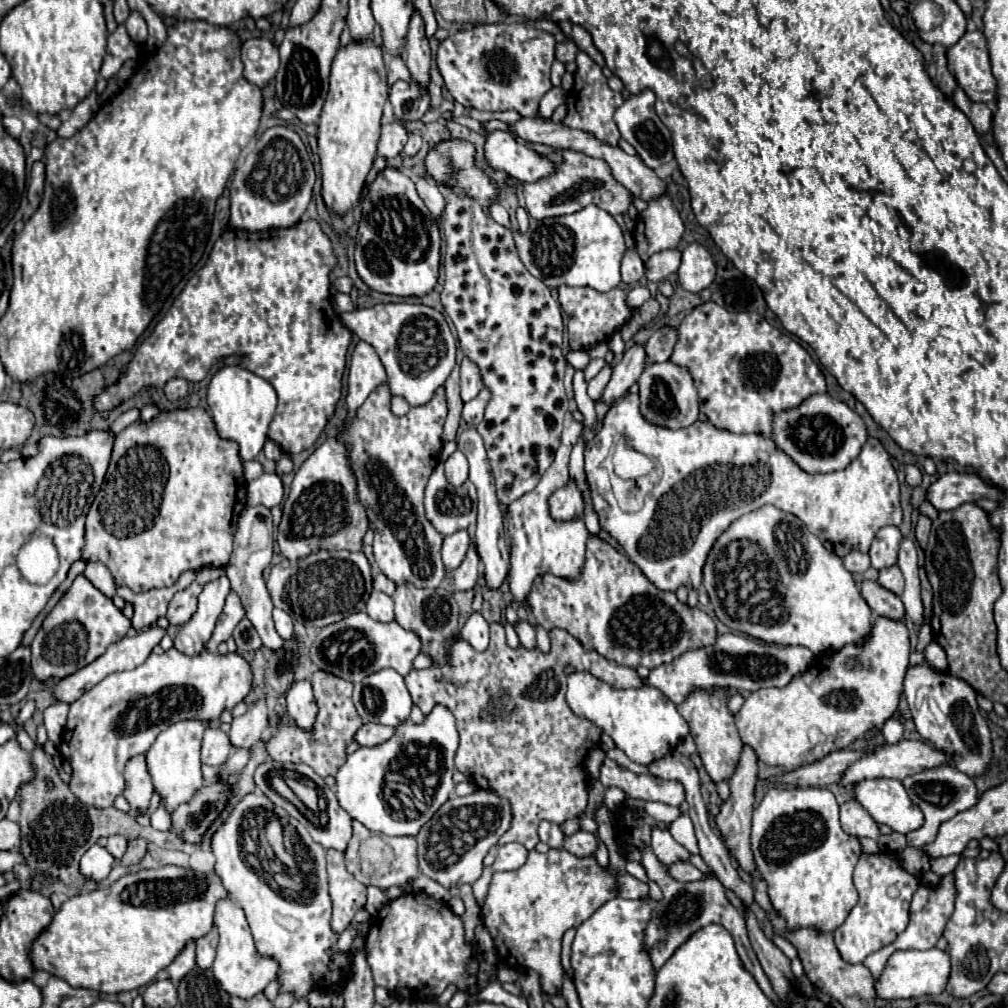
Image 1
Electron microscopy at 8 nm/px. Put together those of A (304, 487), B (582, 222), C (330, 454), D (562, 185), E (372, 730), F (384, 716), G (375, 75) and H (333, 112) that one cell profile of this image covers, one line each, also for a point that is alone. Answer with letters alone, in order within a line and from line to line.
A C
B
D
E
F
G H

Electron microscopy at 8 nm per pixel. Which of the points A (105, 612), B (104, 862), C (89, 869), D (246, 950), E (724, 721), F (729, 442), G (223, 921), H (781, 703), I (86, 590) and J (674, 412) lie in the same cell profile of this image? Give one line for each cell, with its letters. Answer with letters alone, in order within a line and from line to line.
A I
B C
D G
E
F
H
J

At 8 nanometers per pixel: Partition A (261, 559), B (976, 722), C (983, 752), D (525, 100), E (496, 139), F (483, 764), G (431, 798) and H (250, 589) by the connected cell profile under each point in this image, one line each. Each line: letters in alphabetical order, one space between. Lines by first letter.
A H
B C
D
E
F
G

